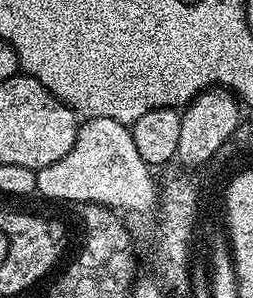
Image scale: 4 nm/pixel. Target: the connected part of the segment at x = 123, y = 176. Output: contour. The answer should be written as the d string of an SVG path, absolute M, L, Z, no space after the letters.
M86 117L78 124L75 147L63 159L37 170L37 193L49 201L101 204L122 214L149 213L159 205L159 185L157 189L153 173L135 148L130 126L115 119Z

